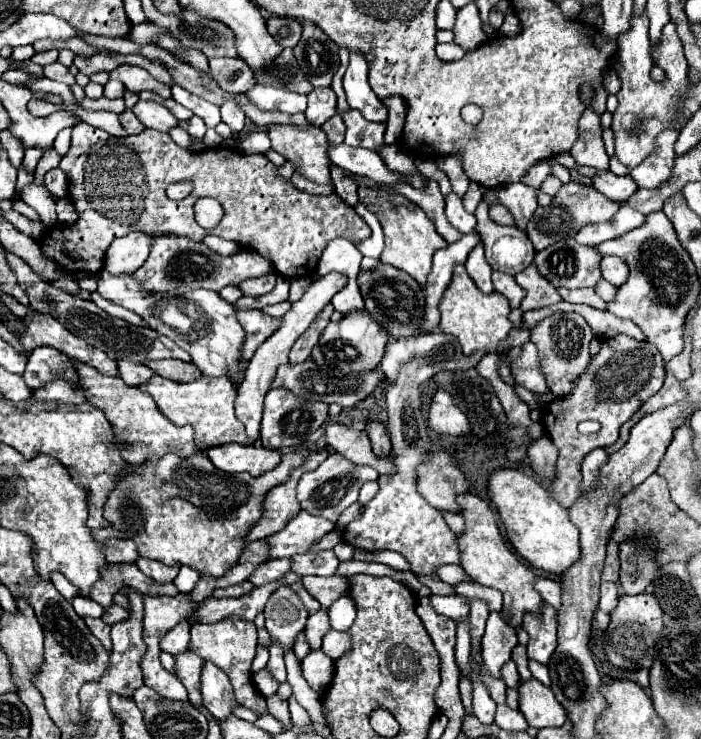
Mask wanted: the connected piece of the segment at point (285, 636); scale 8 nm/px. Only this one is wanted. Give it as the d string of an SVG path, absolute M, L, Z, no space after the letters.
M289 585L277 587L265 605L265 627L285 653L293 649L297 635L305 629L307 617L303 601Z

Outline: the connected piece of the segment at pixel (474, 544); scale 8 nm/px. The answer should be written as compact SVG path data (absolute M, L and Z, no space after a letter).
M471 493L471 495L463 495L463 499L459 499L459 505L463 509L461 515L467 523L467 535L457 537L459 545L461 545L461 567L479 585L493 587L503 593L503 609L501 611L507 615L505 623L511 625L513 629L519 629L525 613L539 613L543 607L543 599L535 591L537 577L507 547L503 535L499 533L495 511L483 499L479 499L477 495Z

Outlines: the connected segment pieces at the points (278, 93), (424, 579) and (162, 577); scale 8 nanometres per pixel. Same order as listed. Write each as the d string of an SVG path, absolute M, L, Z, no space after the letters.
M255 85L247 93L243 93L249 103L255 107L263 107L263 111L281 111L281 113L301 113L307 107L307 97L287 91L287 89L277 89L277 87L265 87L265 85Z
M417 575L417 579L423 585L427 585L431 589L431 593L435 593L435 595L455 595L455 591L453 591L453 587L449 583L443 583L443 581L427 577L427 575Z
M139 557L137 559L137 567L145 575L149 575L151 579L155 579L157 583L171 583L177 577L177 573L179 573L179 567L167 567L163 563L147 559L147 557Z

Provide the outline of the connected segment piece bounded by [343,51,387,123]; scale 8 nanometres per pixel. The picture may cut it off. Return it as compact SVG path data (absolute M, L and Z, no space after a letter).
M349 51L349 67L343 77L343 89L347 93L347 103L353 109L359 109L367 121L385 123L387 121L387 107L379 103L377 95L371 91L369 81L369 67L367 59L359 51Z

